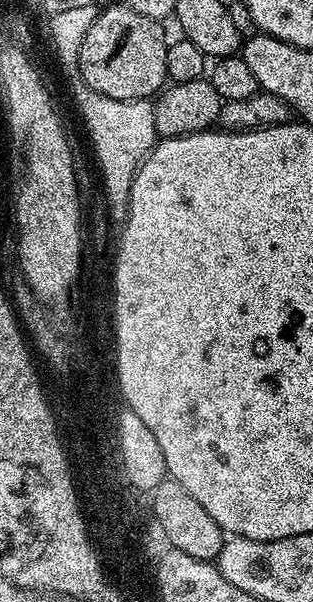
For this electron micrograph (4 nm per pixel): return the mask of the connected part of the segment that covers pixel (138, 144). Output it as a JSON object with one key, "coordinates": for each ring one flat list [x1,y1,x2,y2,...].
{"coordinates":[[81,80,75,81,74,98,78,101,78,110,82,113,83,124,86,125,90,146,98,157,99,168,102,169,102,186,106,189,104,198,112,200,113,209,120,212,124,209,122,203,130,201,134,174,156,145,153,105,146,100,137,102,112,100,112,96,104,96,88,88]]}

